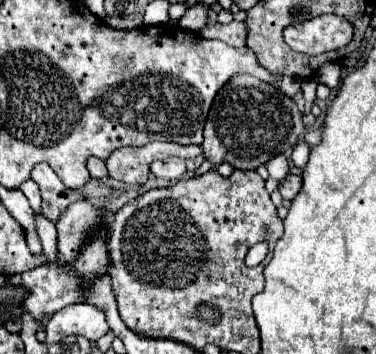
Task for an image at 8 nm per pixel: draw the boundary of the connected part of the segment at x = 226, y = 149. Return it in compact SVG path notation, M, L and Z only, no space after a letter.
M235 75L215 95L205 123L203 149L205 157L215 165L227 161L235 169L255 171L271 157L289 151L301 133L305 133L305 125L293 99L251 75Z

